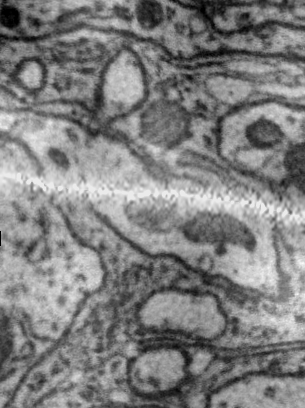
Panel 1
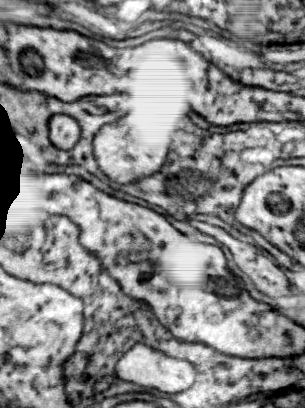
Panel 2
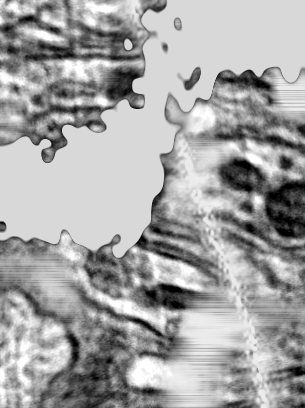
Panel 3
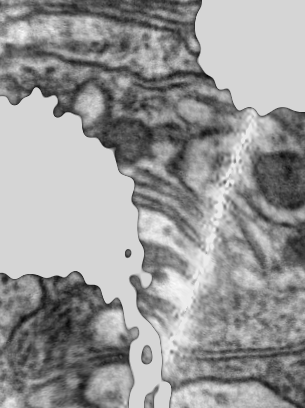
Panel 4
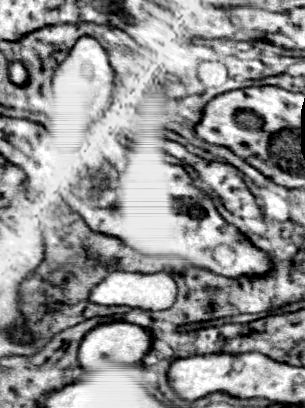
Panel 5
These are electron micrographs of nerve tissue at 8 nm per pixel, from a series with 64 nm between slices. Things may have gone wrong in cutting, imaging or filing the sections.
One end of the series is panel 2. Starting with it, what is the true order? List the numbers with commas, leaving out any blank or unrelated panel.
2, 5, 3, 1, 4

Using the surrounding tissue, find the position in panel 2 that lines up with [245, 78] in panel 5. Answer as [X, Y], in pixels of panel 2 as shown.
[275, 158]

